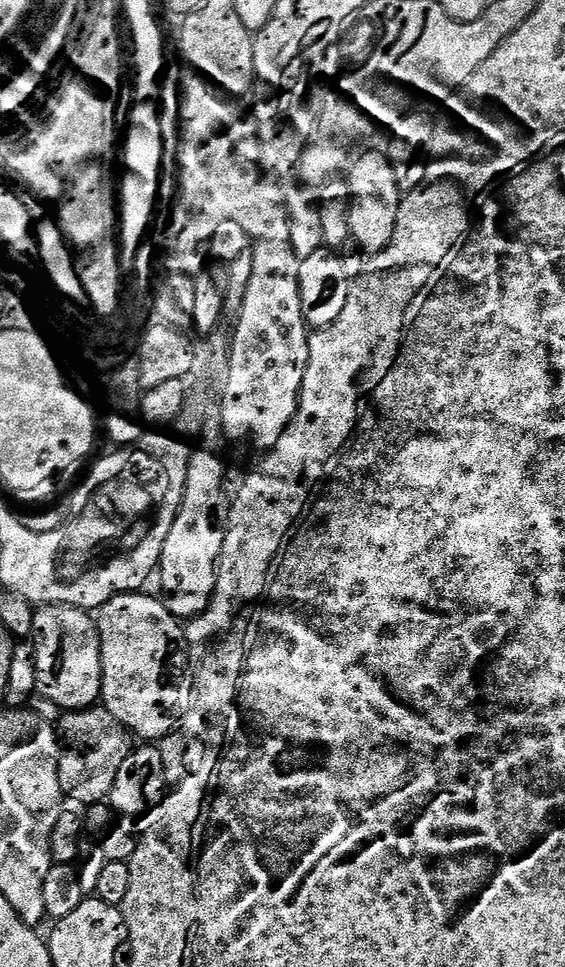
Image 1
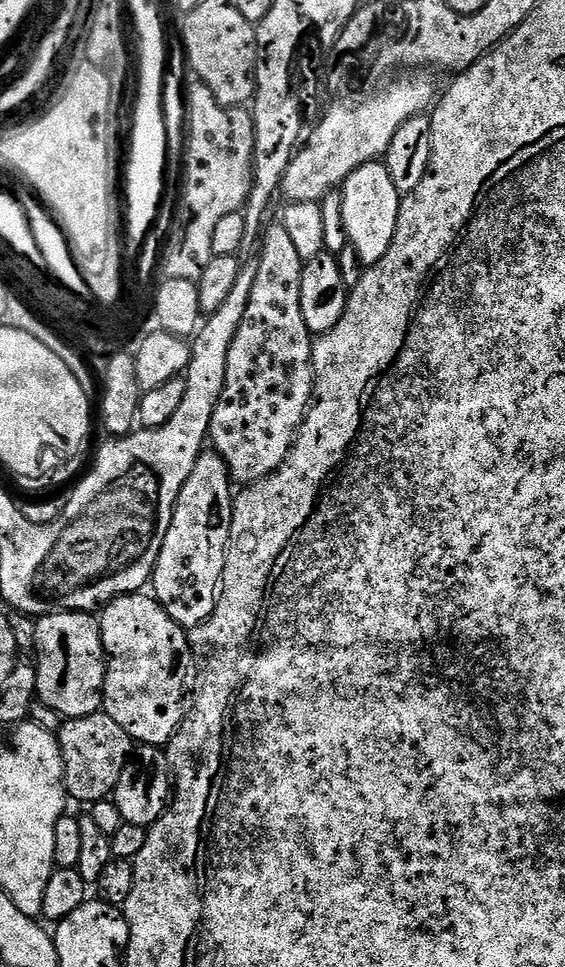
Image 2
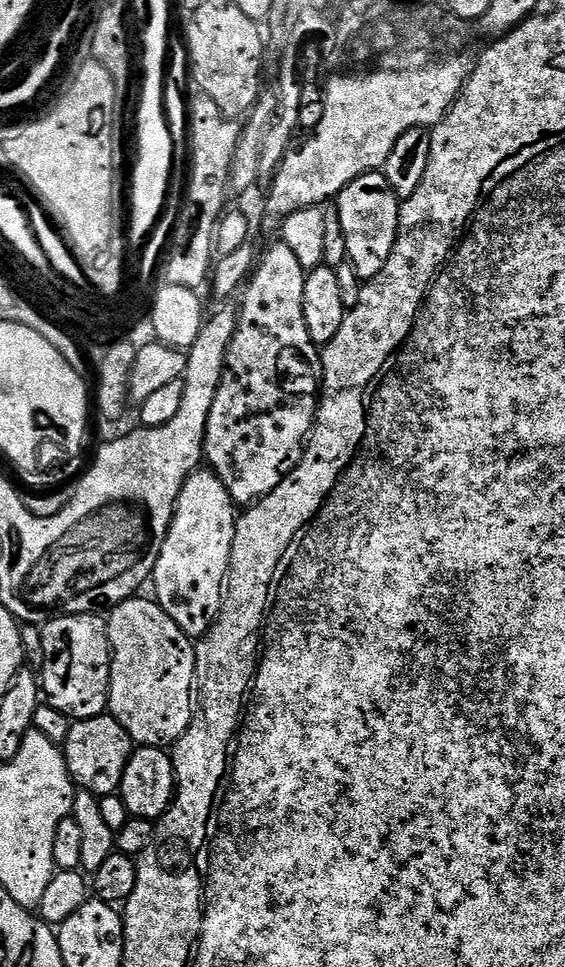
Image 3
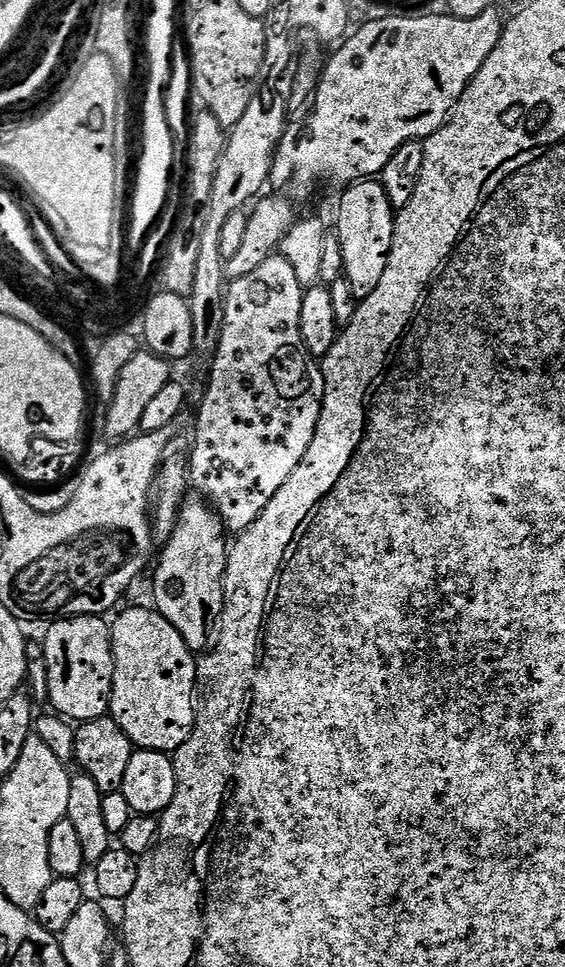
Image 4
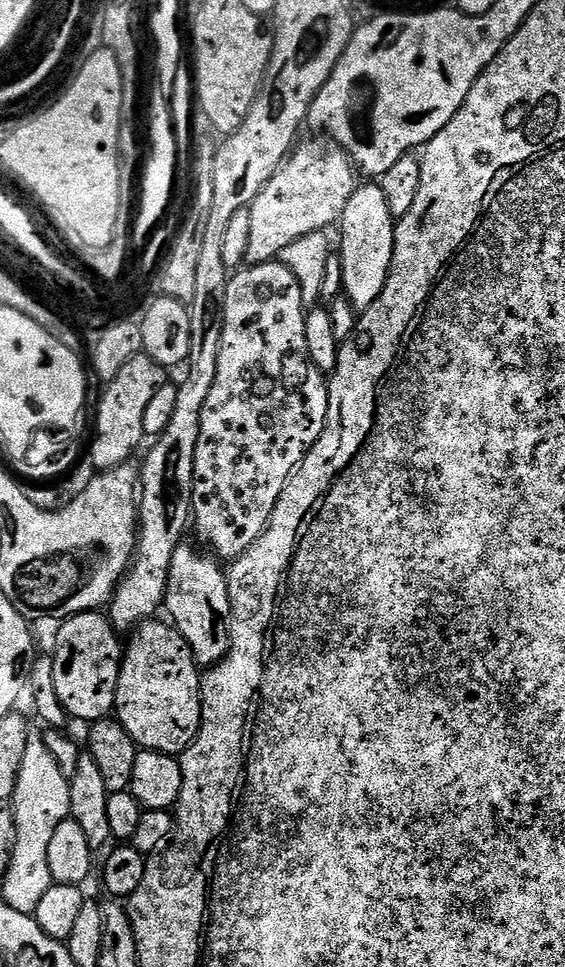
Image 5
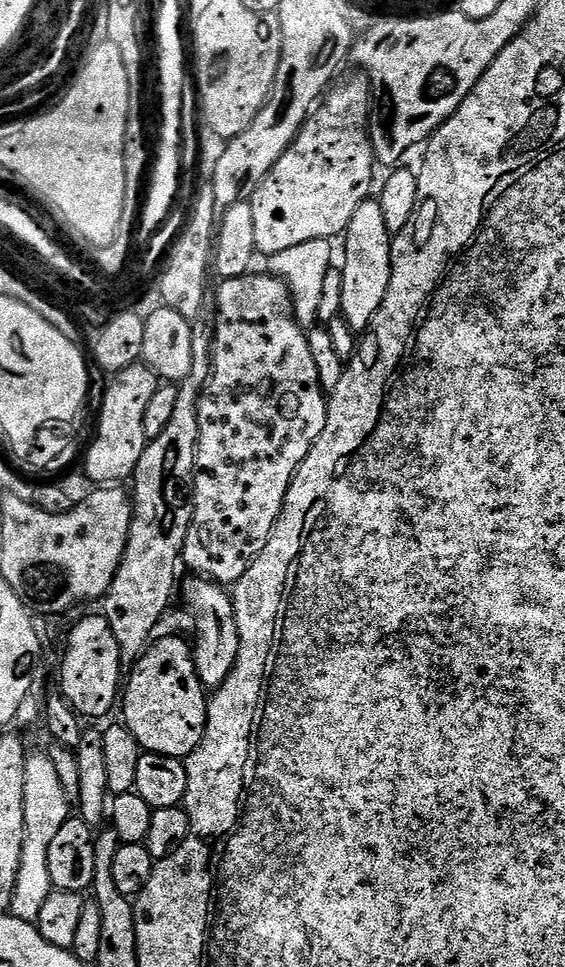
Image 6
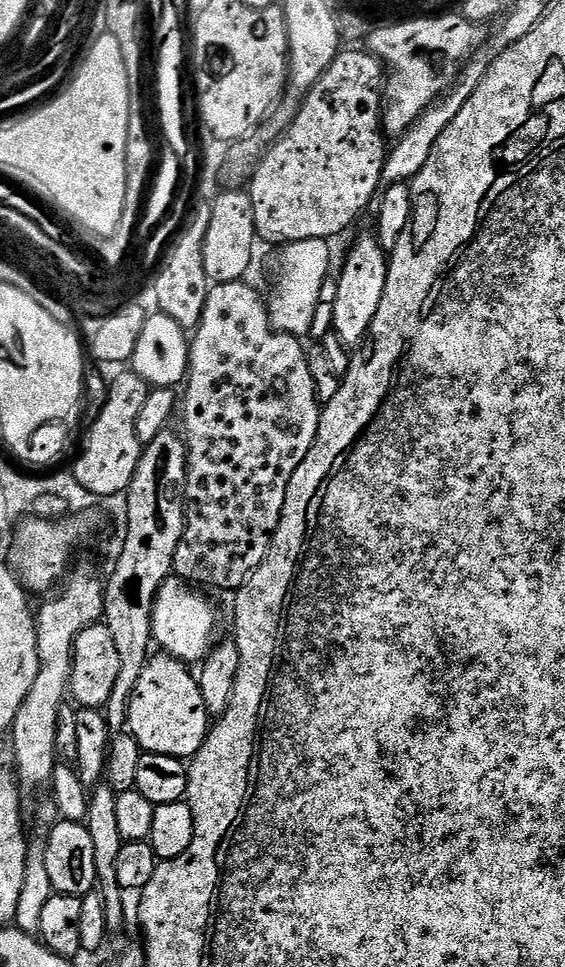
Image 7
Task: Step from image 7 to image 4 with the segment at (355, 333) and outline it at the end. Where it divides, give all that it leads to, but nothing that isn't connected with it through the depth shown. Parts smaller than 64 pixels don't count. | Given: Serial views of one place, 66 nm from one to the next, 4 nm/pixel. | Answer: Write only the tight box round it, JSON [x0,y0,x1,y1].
[334,179,396,301]

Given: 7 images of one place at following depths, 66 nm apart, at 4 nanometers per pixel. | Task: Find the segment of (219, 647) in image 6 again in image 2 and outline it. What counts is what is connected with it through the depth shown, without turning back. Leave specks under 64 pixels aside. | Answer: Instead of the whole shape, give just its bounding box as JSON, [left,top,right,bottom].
[150,450,234,630]

